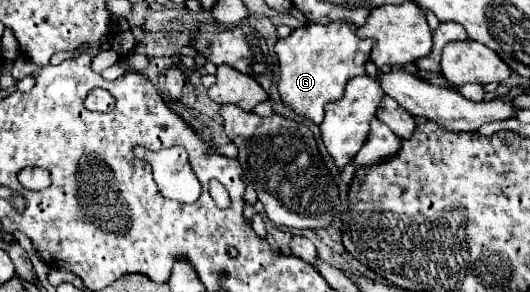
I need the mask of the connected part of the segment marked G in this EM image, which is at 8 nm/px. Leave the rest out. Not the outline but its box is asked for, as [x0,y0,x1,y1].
[275,22,373,124]

